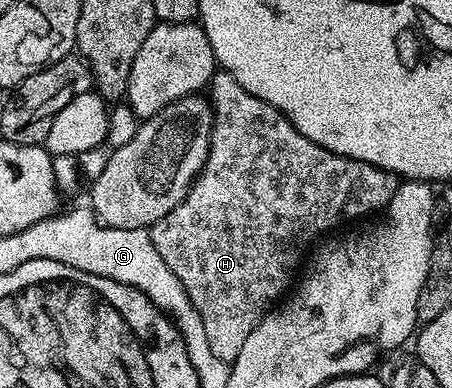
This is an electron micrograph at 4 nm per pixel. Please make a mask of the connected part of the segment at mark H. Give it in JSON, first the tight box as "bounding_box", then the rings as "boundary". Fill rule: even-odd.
{"bounding_box":[149,73,399,363],"boundary":[[[230,73],[213,74],[207,86],[207,100],[213,106],[213,130],[205,166],[193,180],[183,203],[151,226],[149,238],[163,263],[175,271],[175,279],[183,283],[183,291],[187,291],[187,299],[191,299],[195,311],[199,311],[211,352],[232,363],[239,351],[243,351],[247,335],[282,300],[294,280],[293,272],[296,269],[298,272],[310,246],[322,235],[336,230],[344,217],[353,221],[368,213],[380,214],[391,203],[399,178],[396,173],[377,169],[371,163],[340,157],[319,147],[319,143],[307,139],[274,105],[243,91]]]}

